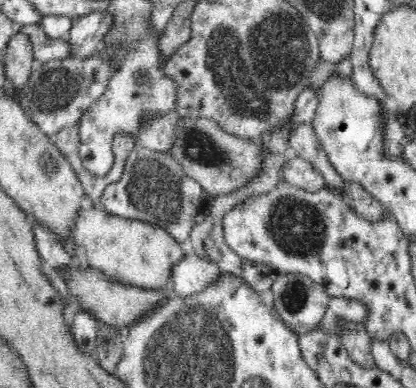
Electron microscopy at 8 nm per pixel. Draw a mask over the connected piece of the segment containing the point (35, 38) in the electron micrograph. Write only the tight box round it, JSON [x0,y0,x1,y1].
[16,24,71,62]

